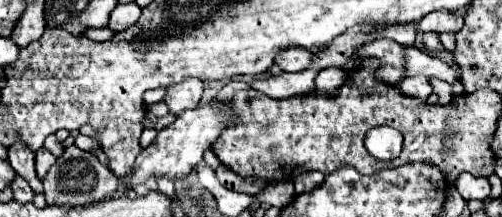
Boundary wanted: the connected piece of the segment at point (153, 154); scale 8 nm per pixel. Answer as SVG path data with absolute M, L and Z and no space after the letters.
M211 102L209 106L199 106L195 110L185 110L183 114L179 114L179 118L167 126L165 130L161 130L157 134L157 138L137 156L135 160L135 168L131 170L131 180L127 182L127 190L135 188L137 184L145 182L147 178L155 176L165 176L165 178L185 178L187 174L191 174L193 166L197 166L203 158L203 152L211 148L211 144L217 140L217 136L221 134L221 130L233 120L233 110L231 106L221 106L219 102Z

